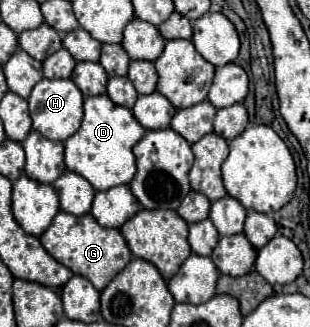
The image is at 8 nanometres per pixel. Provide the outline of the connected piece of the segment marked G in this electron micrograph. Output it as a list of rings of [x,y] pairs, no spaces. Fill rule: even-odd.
[[[59,211],[53,223],[49,225],[49,229],[39,239],[57,261],[69,267],[75,275],[89,279],[97,291],[103,291],[105,285],[131,261],[131,251],[121,231],[101,227],[89,213],[77,217],[77,215]]]

